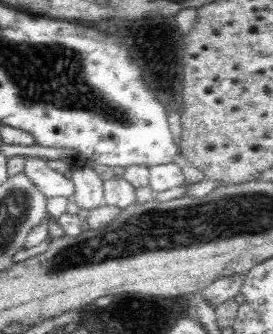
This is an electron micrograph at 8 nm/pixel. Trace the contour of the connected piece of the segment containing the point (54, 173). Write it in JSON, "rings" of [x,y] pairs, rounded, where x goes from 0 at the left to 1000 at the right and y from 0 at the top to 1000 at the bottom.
{"rings":[[[103,467],[88,473],[81,518],[172,596],[198,587],[267,587],[267,545],[234,530],[227,503],[212,494],[132,467]]]}

